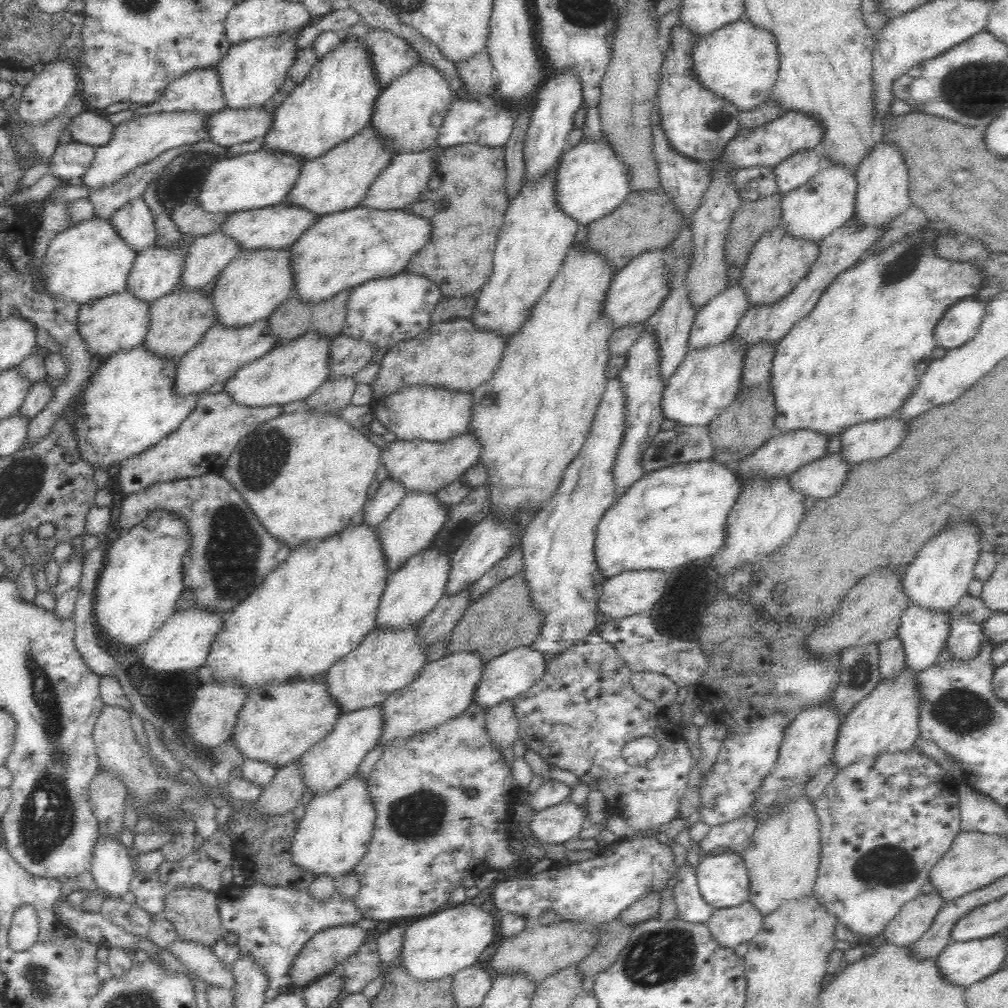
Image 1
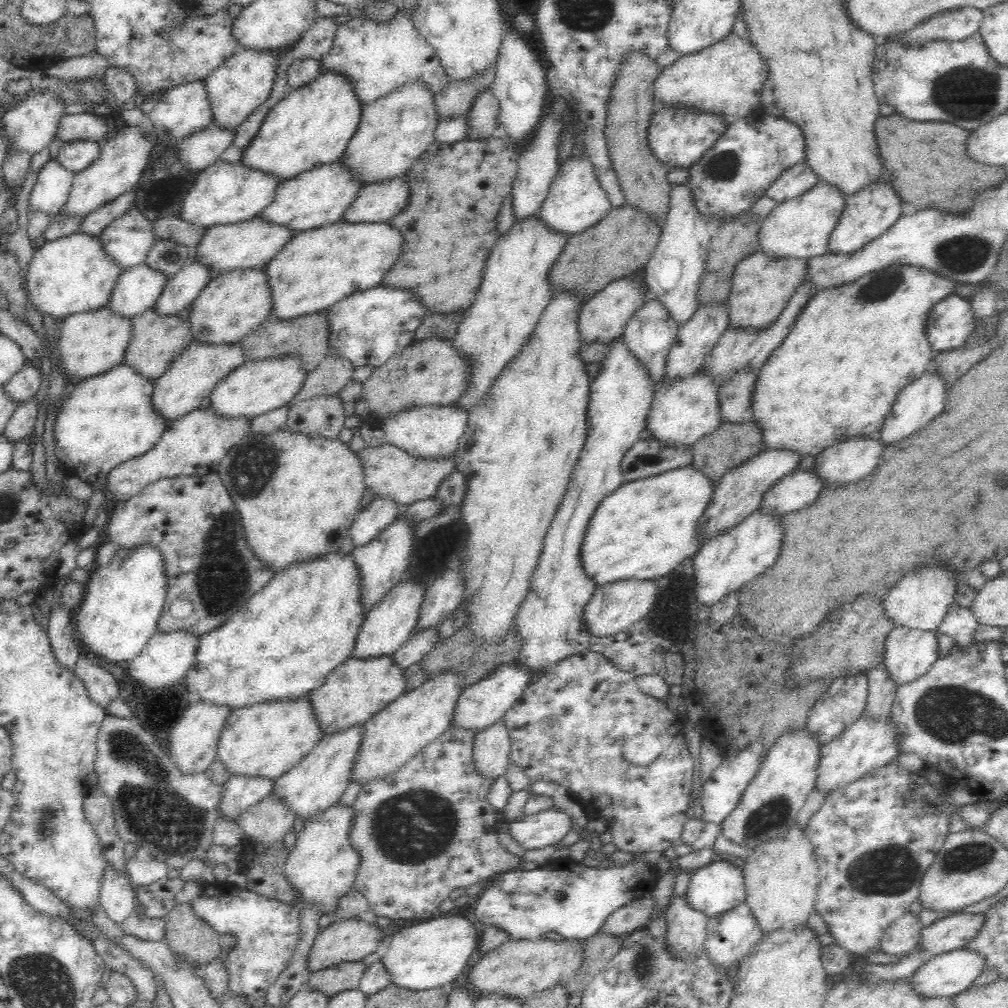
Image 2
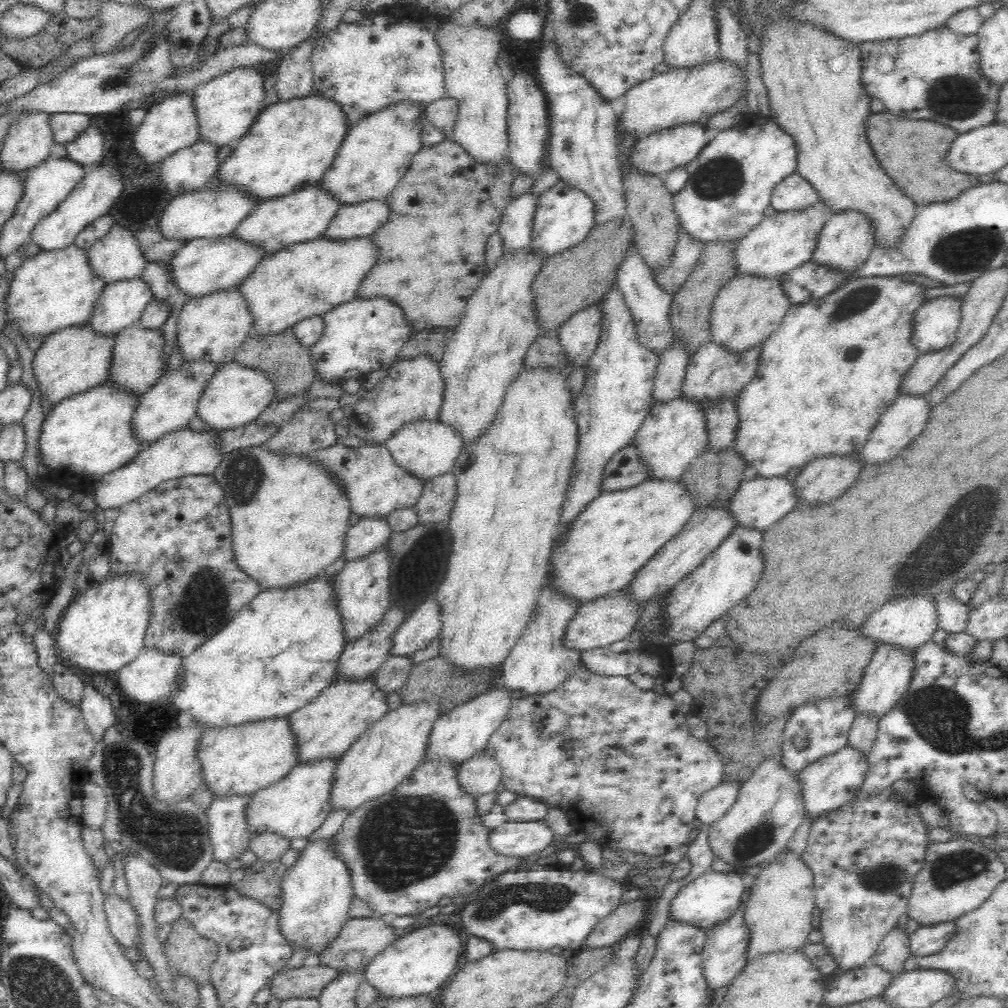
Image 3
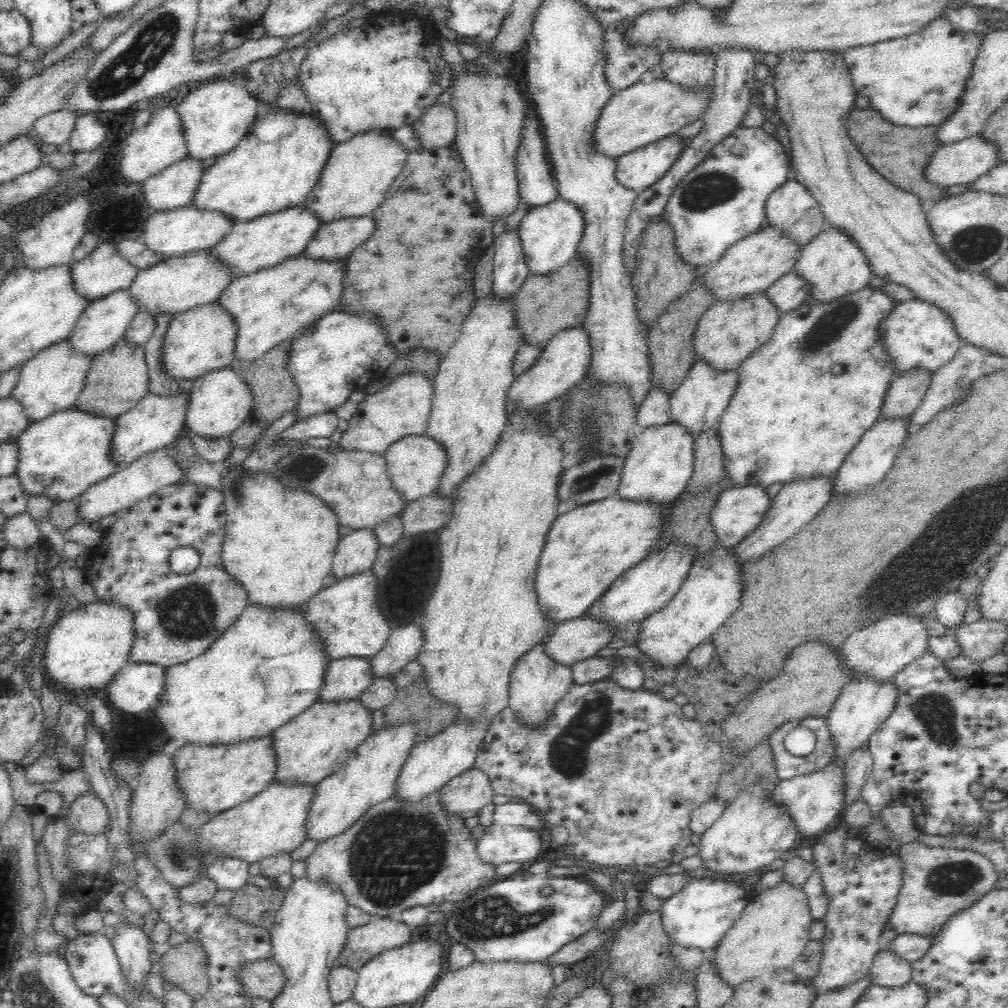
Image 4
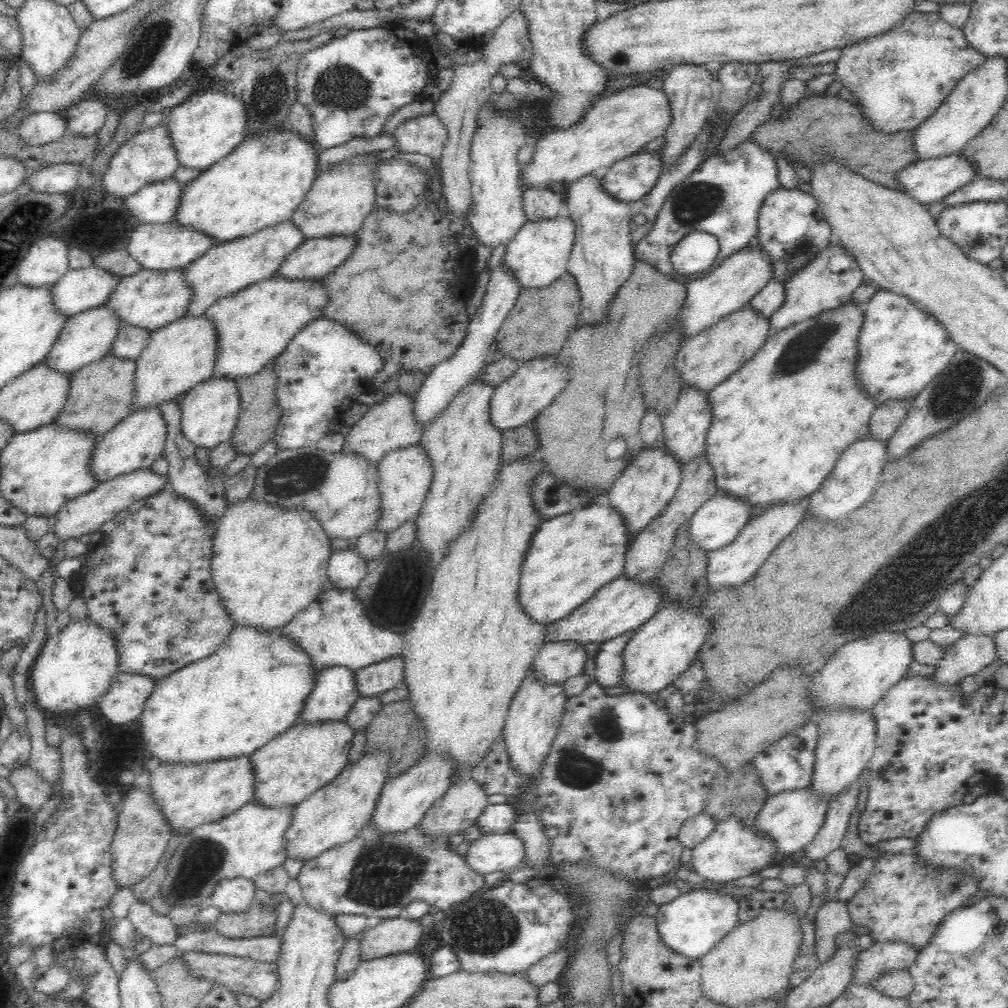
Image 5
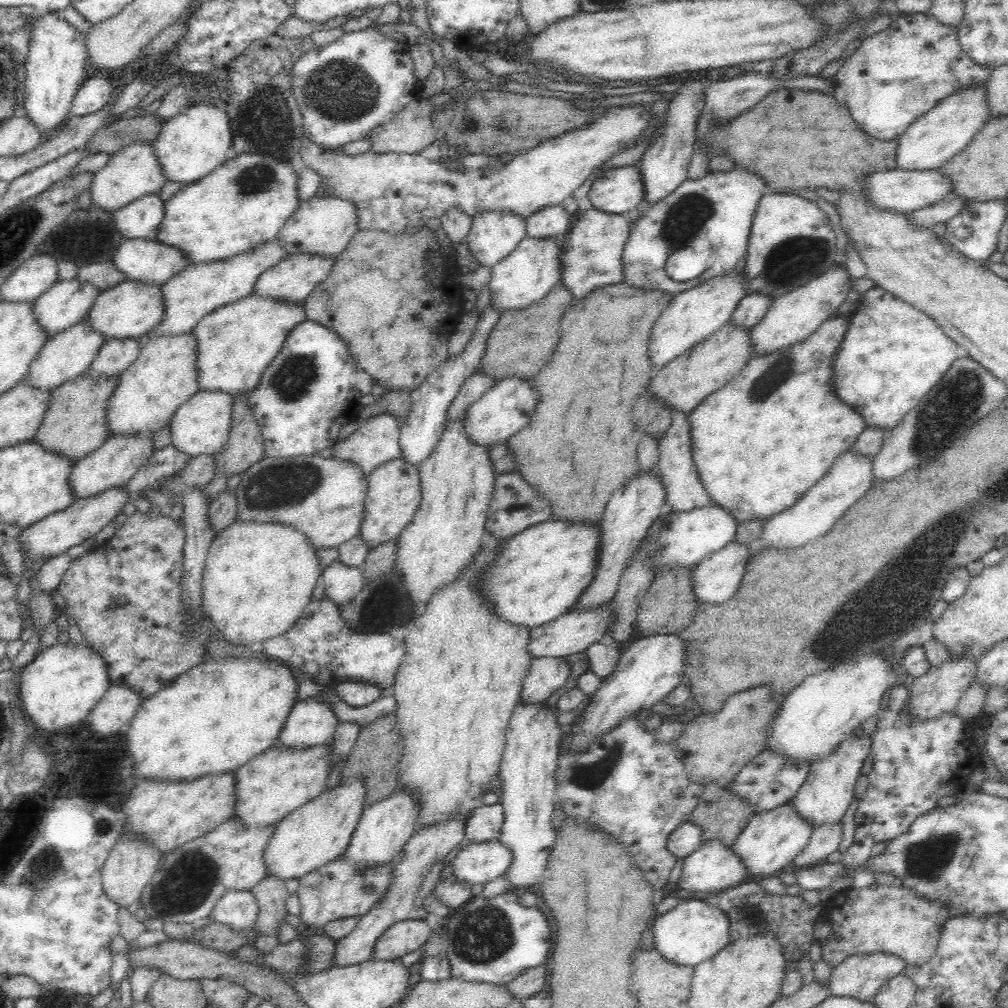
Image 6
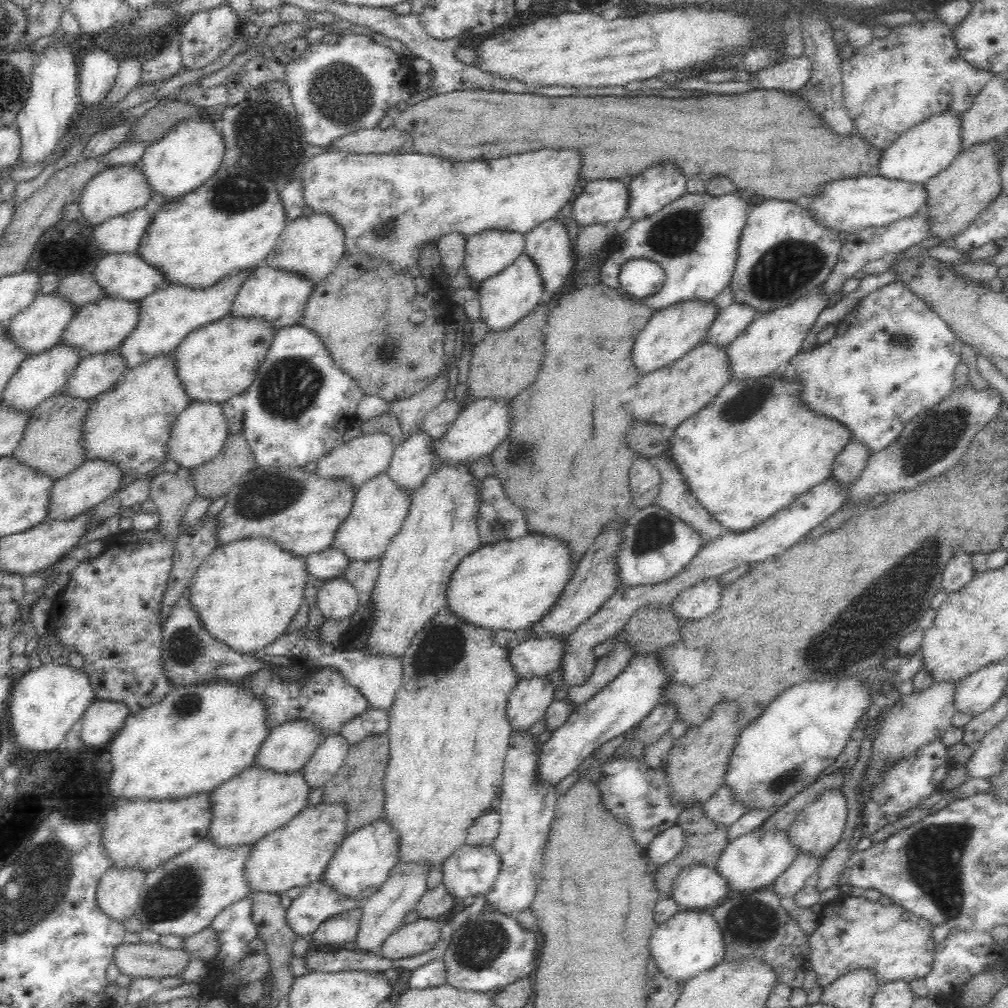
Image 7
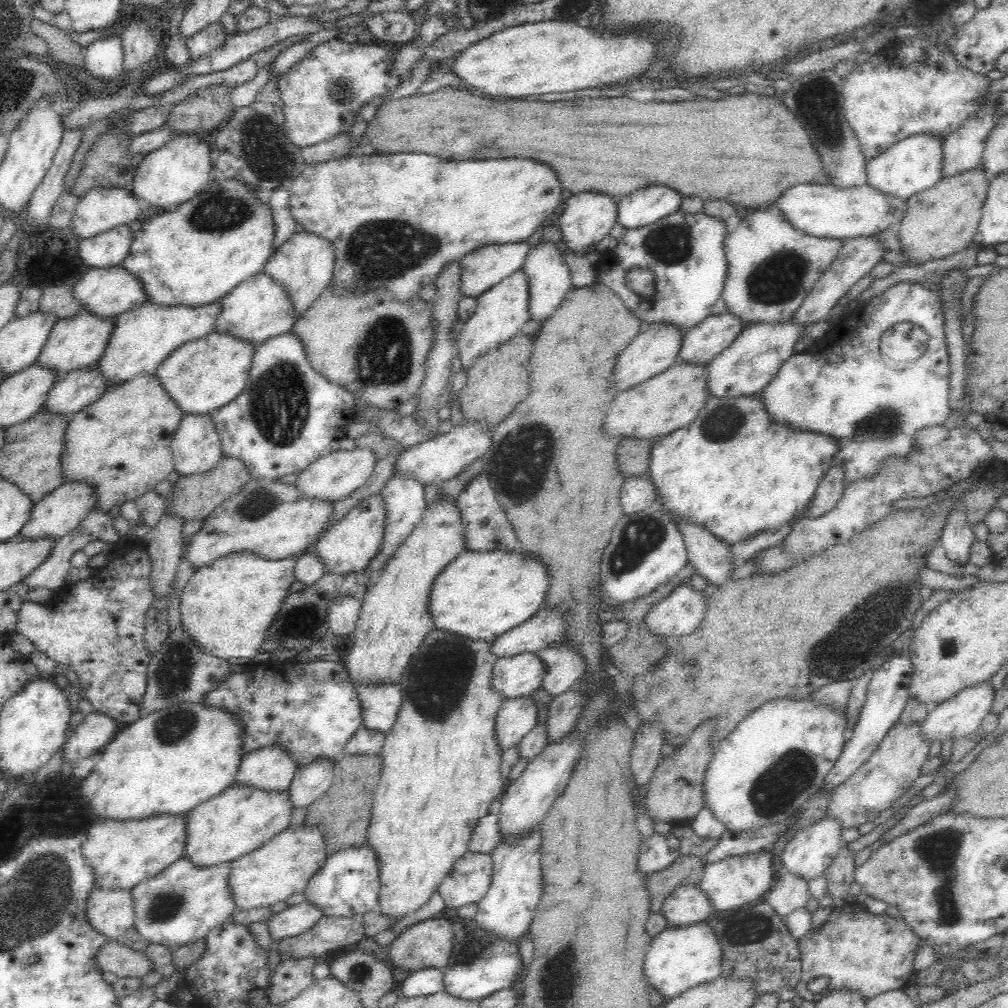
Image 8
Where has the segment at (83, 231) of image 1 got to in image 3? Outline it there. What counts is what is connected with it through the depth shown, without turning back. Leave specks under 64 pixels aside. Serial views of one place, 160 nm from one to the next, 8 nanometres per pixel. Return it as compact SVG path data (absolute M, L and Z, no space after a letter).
M75 242L64 248L42 249L38 254L30 256L26 262L18 268L14 281L10 284L4 309L6 310L6 322L18 326L24 338L30 336L46 337L56 329L68 325L81 325L88 322L96 301L107 286L107 280L101 278L88 257L88 249L78 247Z

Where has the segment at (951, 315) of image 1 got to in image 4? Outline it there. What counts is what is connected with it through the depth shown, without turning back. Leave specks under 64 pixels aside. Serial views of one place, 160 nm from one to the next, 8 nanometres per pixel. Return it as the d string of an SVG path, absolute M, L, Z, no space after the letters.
M916 298L896 302L892 312L879 323L880 339L888 359L894 367L894 376L912 369L924 369L932 373L948 364L964 342L956 333L952 319L940 307Z

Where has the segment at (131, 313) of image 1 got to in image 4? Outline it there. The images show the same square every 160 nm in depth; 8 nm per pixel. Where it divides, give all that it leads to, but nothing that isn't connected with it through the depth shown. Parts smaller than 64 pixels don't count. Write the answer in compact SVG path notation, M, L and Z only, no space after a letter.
M68 340L58 341L37 352L21 366L19 380L8 397L22 405L29 424L40 422L62 409L71 409L84 388L84 380L92 360L92 356L74 351L68 345Z

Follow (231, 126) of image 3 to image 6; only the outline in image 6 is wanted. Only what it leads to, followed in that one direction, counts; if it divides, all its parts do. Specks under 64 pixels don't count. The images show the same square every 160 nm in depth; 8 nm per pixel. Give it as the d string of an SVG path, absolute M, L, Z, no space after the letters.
M208 102L189 105L184 113L169 118L152 146L166 181L184 186L204 178L226 162L230 157L232 142L233 134L226 110L220 104Z

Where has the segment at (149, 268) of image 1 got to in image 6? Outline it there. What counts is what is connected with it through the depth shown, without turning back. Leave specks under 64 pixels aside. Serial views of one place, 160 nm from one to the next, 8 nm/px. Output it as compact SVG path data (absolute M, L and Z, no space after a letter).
M80 320L44 343L28 366L22 382L32 384L32 387L40 388L42 391L54 390L57 386L84 374L105 341L100 331L94 331L86 321Z

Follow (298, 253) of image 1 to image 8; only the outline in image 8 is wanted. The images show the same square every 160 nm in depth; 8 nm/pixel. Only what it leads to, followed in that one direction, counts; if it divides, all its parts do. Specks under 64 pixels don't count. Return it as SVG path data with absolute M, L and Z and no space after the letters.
M212 331L198 340L176 348L160 363L154 375L158 377L166 393L172 397L172 401L180 407L184 416L186 414L210 415L217 408L232 402L246 386L255 347L256 345L240 337Z

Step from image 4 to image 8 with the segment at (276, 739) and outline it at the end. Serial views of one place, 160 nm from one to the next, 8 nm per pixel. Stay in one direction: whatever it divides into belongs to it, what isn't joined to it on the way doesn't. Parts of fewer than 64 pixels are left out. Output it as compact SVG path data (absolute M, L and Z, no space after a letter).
M230 785L186 813L182 856L190 859L196 867L238 860L288 828L291 812L288 791L272 793L244 785Z

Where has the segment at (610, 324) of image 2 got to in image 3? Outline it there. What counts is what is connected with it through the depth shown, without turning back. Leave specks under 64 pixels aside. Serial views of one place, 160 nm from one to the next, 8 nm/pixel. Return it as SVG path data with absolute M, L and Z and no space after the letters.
M602 300L596 301L594 304L588 305L586 308L580 309L578 312L575 312L558 330L558 341L562 348L568 351L570 359L574 361L574 364L570 366L567 370L570 370L572 367L577 367L578 365L584 365L588 362L589 358L594 354L598 342L600 342L600 336L602 336L602 328L604 328L604 307L602 307Z

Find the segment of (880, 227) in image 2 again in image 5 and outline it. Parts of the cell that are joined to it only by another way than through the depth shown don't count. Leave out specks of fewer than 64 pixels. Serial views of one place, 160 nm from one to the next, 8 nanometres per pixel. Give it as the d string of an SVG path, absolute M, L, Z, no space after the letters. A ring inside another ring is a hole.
M831 243L816 256L812 256L808 260L808 266L800 269L785 283L783 304L780 304L780 308L768 317L768 321L770 321L770 334L784 327L799 323L804 319L818 316L818 314L828 309L838 308L840 305L848 303L851 300L852 292L858 286L862 286L863 280L865 280L865 277L855 258L840 243ZM842 253L846 256L844 258L844 268L846 270L830 270L830 266L828 266L830 260L842 256Z

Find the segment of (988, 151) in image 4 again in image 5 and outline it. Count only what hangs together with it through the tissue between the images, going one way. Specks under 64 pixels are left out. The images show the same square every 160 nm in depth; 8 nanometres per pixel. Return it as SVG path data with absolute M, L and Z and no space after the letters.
M958 153L952 156L942 156L940 158L930 158L930 160L917 160L916 163L910 164L904 168L900 173L896 174L896 181L898 181L899 192L907 194L915 198L919 204L928 206L943 200L946 196L952 194L959 188L966 186L968 182L977 177L975 166L965 160L963 156Z

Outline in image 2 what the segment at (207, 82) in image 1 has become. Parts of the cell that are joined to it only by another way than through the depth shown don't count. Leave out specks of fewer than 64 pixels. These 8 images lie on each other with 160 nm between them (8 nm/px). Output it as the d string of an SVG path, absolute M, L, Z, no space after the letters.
M200 79L168 87L160 94L148 116L152 124L160 125L161 128L168 130L172 134L171 139L175 140L176 143L190 133L202 130L214 119L212 103L210 103L208 91L206 91L206 83Z

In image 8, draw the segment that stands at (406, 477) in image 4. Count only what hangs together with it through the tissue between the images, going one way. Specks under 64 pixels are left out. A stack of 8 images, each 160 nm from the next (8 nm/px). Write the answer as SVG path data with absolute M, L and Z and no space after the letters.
M374 493L360 501L344 518L328 527L314 544L314 555L324 563L324 574L349 575L362 571L368 562L380 552L384 534L384 503L381 493Z

